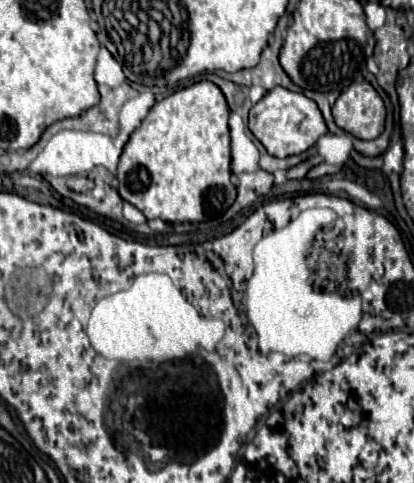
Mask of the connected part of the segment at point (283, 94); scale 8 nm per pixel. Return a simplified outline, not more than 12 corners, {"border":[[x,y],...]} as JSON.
{"border":[[269,90],[249,130],[271,156],[311,148],[327,132],[301,92]]}

